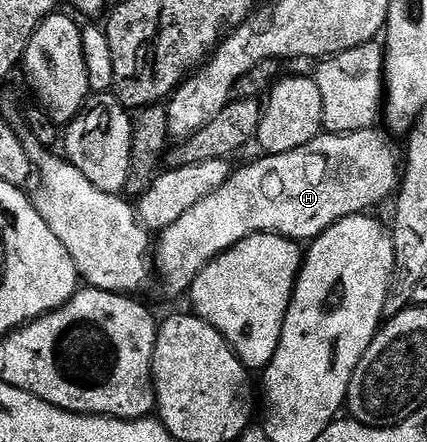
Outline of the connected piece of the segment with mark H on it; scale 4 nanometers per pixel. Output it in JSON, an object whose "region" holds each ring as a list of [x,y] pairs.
{"region":[[[369,129],[366,131],[351,131],[345,135],[334,135],[331,133],[321,133],[313,137],[306,145],[302,145],[298,149],[290,149],[286,153],[278,153],[270,155],[261,154],[261,159],[256,159],[253,163],[248,163],[245,167],[237,166],[229,175],[221,187],[214,189],[214,193],[210,193],[210,197],[202,197],[202,201],[198,201],[198,205],[194,205],[194,209],[190,209],[187,213],[182,213],[182,217],[178,217],[178,221],[174,221],[174,225],[167,227],[165,231],[159,232],[160,252],[155,252],[154,263],[160,267],[160,279],[164,282],[164,287],[172,295],[180,295],[191,288],[192,282],[200,276],[202,269],[210,261],[214,261],[223,251],[229,251],[234,245],[238,245],[246,237],[257,235],[258,233],[270,233],[271,235],[281,235],[287,239],[295,239],[297,241],[311,241],[317,239],[326,229],[333,227],[338,221],[350,219],[354,215],[363,215],[371,212],[371,207],[376,207],[379,203],[384,203],[395,196],[402,182],[402,155],[396,152],[396,147],[387,139],[387,134],[379,135],[379,130]]]}

